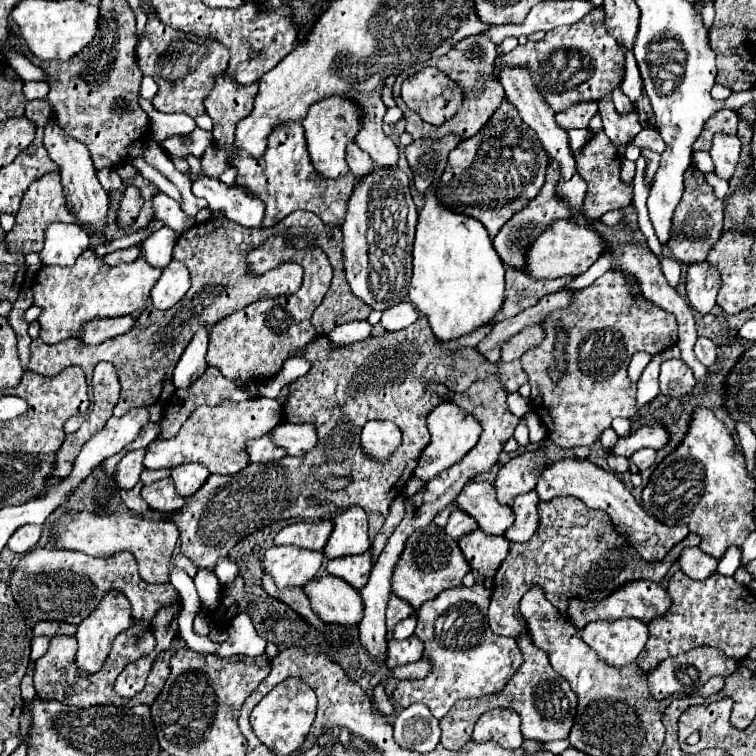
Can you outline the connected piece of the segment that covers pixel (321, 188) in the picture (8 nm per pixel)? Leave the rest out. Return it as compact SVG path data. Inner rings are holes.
M283 122L277 128L271 130L269 140L267 140L267 150L261 158L253 158L239 150L233 160L229 162L233 168L237 168L237 178L235 184L251 190L257 194L261 200L267 204L265 212L265 226L273 226L281 222L285 216L289 216L295 210L307 210L317 214L323 224L327 226L341 226L345 212L347 212L347 202L355 186L355 178L351 178L351 172L347 172L341 178L321 178L309 158L305 136L303 136L303 126L301 122Z

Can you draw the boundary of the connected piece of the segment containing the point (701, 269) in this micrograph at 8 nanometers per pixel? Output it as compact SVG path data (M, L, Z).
M707 260L689 264L685 276L685 288L687 288L689 304L697 312L707 314L715 306L719 286L721 286L721 274Z

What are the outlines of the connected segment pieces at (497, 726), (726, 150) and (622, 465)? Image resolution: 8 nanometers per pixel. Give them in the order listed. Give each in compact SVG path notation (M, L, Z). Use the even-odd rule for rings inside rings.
M495 708L479 718L475 724L473 742L497 742L507 748L519 748L523 744L523 734L519 730L519 714L507 708Z
M713 134L713 144L709 154L715 162L715 174L719 178L729 180L739 162L741 142L737 136L731 136L731 134Z
M609 454L609 456L607 456L607 462L609 462L609 466L611 466L611 470L613 470L615 474L625 474L625 472L629 470L629 460L623 458L623 456L613 456L613 454Z

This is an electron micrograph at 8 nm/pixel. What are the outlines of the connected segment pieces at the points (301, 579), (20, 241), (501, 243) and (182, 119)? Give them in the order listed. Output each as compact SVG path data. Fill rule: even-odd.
M275 546L267 550L263 568L269 572L279 588L305 586L315 578L323 564L323 552L295 546Z
M57 170L41 176L35 184L29 186L29 190L23 196L23 202L21 202L21 208L19 208L15 220L17 220L15 228L7 234L7 246L9 246L11 252L19 252L19 254L41 252L43 240L45 240L45 230L53 222L75 222L75 224L83 226L83 230L87 231L87 227L75 218L75 214L71 214L67 210L63 186L61 186L61 178L59 178L59 172Z
M551 162L549 168L547 168L547 178L545 178L545 184L541 188L541 192L519 212L513 214L513 218L497 232L497 236L493 238L493 248L497 252L497 256L501 258L501 262L505 262L505 266L511 266L515 270L521 270L525 272L527 270L527 250L531 248L531 244L537 240L537 236L547 230L555 220L561 220L561 218L571 218L573 214L577 214L567 202L563 202L559 196L557 196L557 182L561 178L561 170L559 170L559 164L557 162Z
M138 96L138 103L151 119L153 140L160 144L173 135L190 134L195 129L195 120L185 113L162 113L154 108L150 100Z

